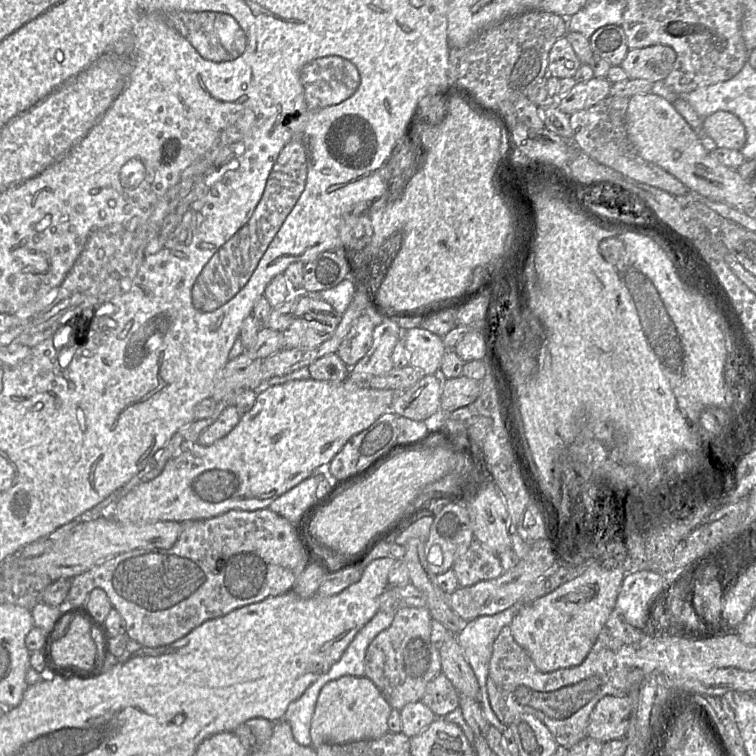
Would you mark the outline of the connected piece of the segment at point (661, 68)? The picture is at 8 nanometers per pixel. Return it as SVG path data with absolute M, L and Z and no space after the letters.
M653 45L641 49L629 49L621 68L628 79L664 81L676 60L675 51L666 45Z

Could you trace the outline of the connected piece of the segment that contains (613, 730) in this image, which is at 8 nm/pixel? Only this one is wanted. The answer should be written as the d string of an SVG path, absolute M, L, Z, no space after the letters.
M607 695L598 701L589 716L587 736L603 744L624 738L631 715L629 695Z

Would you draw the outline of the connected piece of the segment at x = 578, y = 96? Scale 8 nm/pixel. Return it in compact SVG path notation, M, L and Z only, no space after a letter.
M594 77L588 82L577 83L566 95L551 101L555 102L562 112L571 115L608 97L611 85L607 78Z

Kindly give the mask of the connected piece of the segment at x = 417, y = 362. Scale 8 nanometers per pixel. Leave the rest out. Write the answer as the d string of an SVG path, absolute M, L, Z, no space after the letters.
M421 327L402 332L402 340L408 352L408 364L425 375L439 372L447 351L442 337Z

